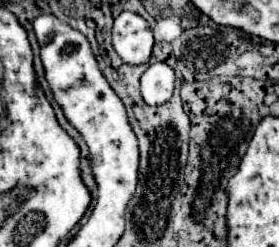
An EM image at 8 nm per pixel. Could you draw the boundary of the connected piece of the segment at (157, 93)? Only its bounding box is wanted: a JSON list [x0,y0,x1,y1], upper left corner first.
[141,63,175,105]

